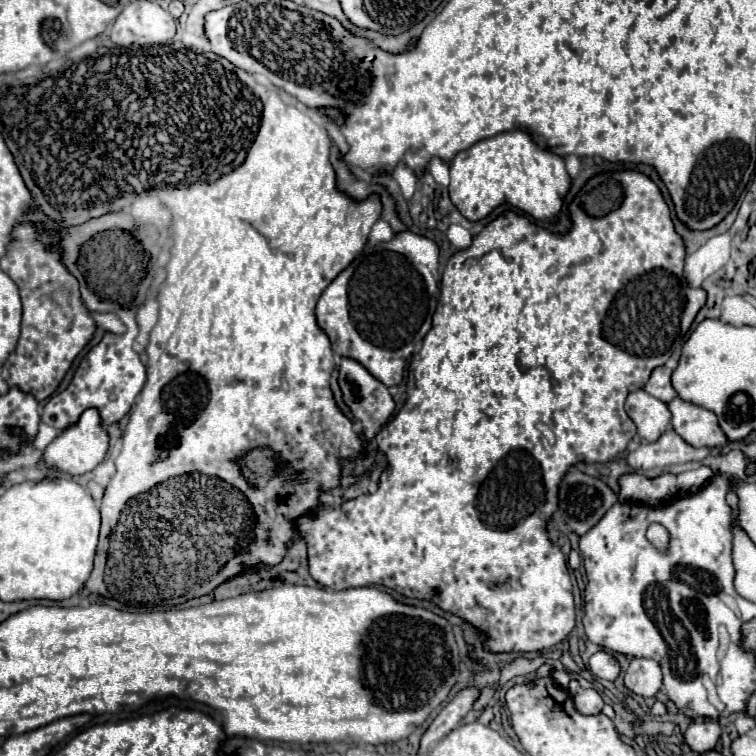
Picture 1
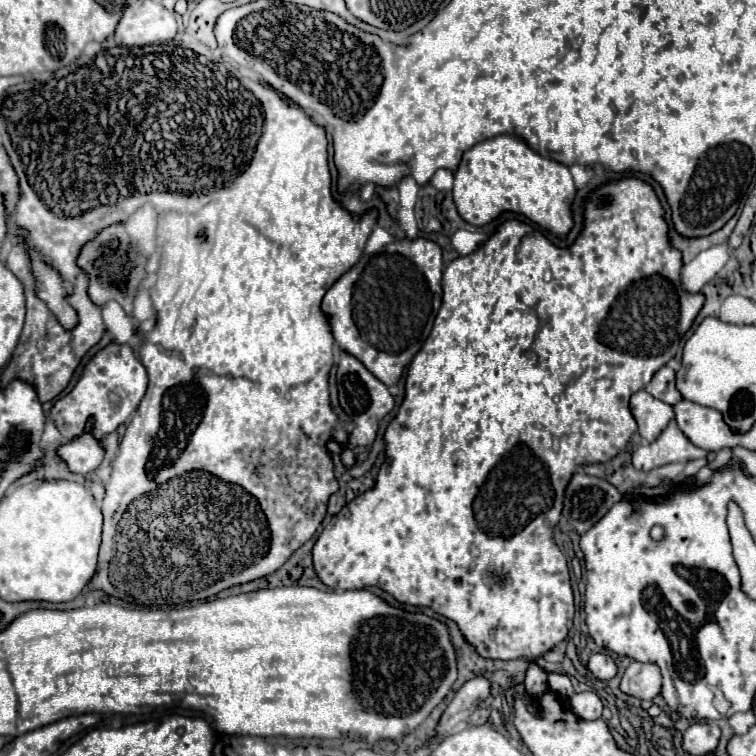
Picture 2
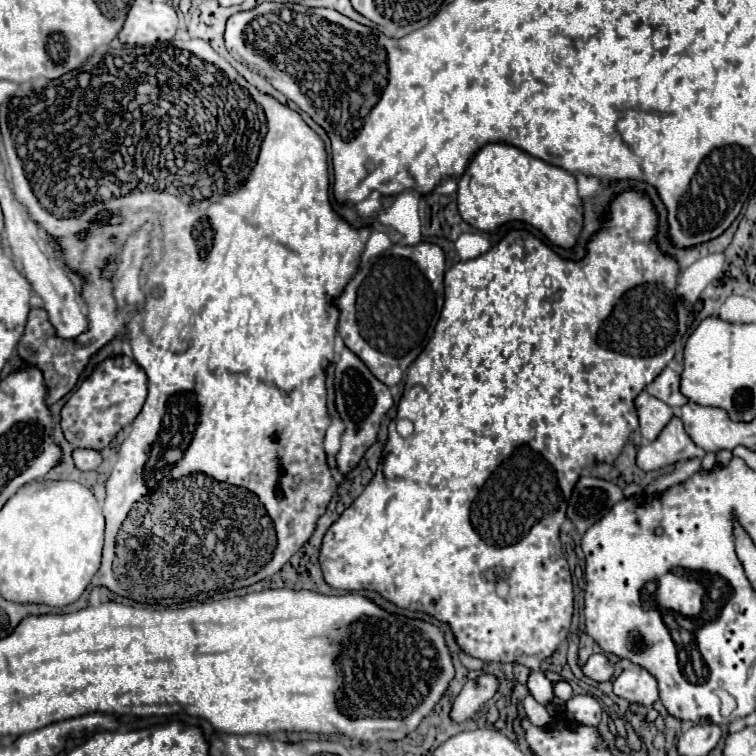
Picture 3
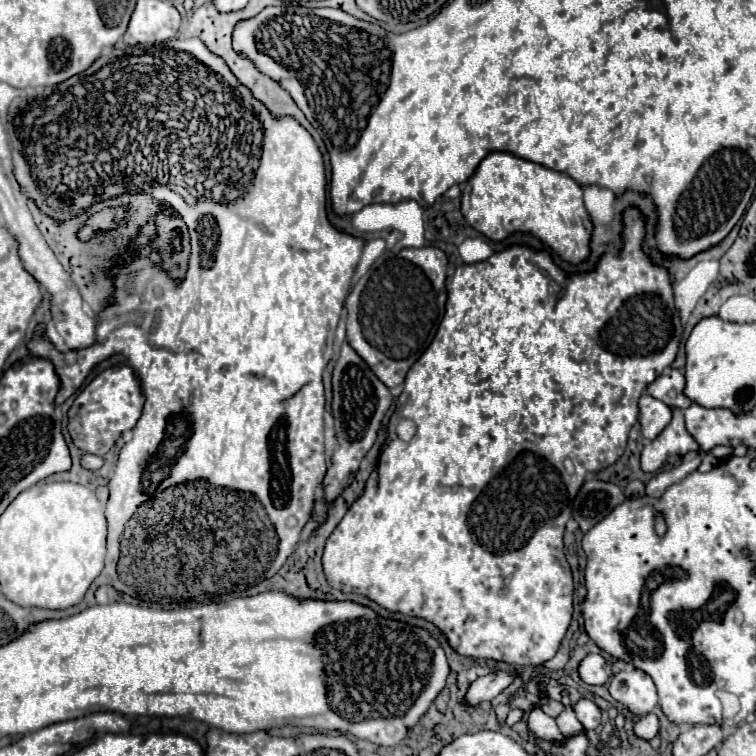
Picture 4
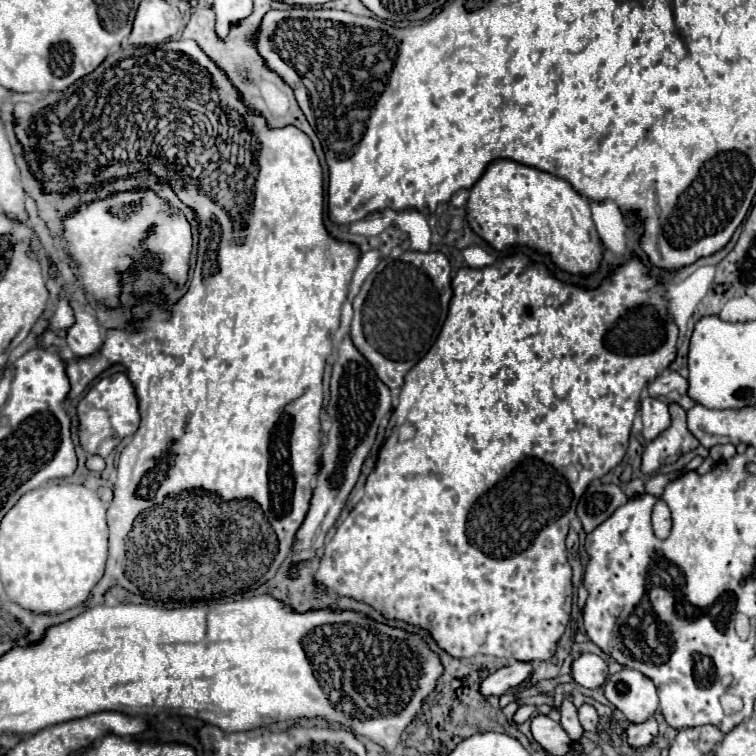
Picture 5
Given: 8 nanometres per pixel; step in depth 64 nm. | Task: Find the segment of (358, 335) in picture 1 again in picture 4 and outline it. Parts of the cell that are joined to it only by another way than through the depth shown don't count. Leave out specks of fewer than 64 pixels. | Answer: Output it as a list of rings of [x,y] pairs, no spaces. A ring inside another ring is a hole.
[[[434,246],[402,248],[398,254],[386,252],[344,300],[348,310],[346,340],[388,388],[404,382],[406,372],[438,330],[446,304],[446,266],[446,254]]]

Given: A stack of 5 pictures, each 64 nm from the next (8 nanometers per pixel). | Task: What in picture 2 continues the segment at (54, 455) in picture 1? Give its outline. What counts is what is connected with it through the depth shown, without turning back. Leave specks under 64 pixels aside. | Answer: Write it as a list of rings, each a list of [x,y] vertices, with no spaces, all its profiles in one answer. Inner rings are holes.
[[[88,418],[84,434],[58,446],[58,450],[56,450],[58,458],[62,458],[66,462],[70,472],[88,474],[88,472],[96,470],[104,458],[102,442],[90,434],[92,426],[94,426],[94,418]]]

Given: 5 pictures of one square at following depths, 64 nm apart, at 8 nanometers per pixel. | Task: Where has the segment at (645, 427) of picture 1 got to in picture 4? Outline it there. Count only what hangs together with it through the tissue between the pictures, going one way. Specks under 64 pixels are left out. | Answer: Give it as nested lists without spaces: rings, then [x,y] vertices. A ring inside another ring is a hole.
[[[648,394],[640,396],[638,408],[640,408],[642,436],[648,440],[654,440],[668,426],[670,418],[672,418],[672,410],[668,404],[664,404],[662,400],[656,400]]]

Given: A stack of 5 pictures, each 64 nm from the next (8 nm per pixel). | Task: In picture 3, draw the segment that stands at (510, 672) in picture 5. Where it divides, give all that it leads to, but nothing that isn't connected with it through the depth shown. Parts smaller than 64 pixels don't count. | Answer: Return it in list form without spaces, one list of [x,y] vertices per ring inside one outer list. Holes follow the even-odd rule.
[[[482,674],[474,680],[468,680],[460,694],[454,698],[452,710],[450,710],[450,720],[456,724],[466,722],[472,718],[498,690],[498,680],[496,676]]]

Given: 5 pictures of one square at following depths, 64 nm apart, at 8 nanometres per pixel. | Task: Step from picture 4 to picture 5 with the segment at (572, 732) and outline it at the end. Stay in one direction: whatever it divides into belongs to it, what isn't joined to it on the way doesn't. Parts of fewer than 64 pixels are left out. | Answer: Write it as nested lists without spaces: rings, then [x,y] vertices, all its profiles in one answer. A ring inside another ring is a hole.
[[[564,700],[562,706],[560,706],[560,726],[566,730],[566,734],[572,738],[572,740],[578,740],[582,738],[584,730],[578,722],[578,712],[576,712],[576,706],[570,702],[570,700]]]

